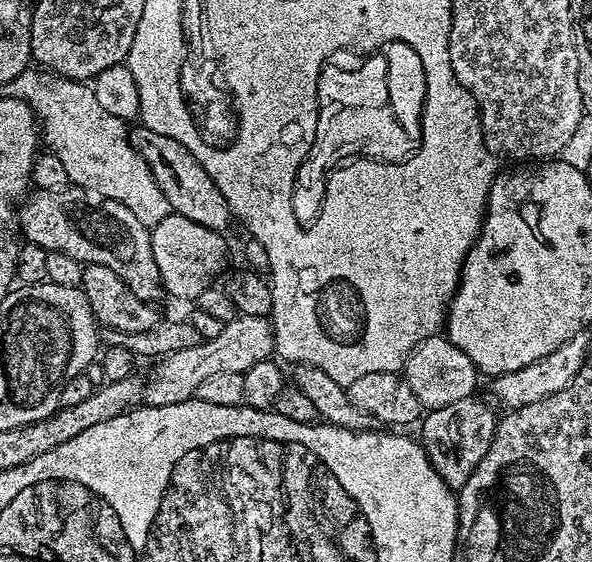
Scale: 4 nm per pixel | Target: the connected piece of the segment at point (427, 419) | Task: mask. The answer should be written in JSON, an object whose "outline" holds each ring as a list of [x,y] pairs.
{"outline":[[[481,396],[456,399],[456,403],[448,403],[448,407],[429,410],[421,418],[422,437],[420,444],[428,455],[431,467],[440,475],[440,479],[449,489],[455,491],[464,487],[468,479],[472,479],[472,471],[480,467],[480,459],[488,455],[488,447],[492,447],[494,432],[498,430],[499,418],[480,399]]]}

